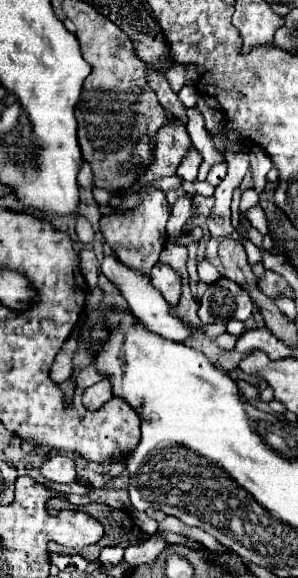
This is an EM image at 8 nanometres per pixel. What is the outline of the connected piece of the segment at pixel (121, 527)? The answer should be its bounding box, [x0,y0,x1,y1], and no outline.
[82,504,150,560]

